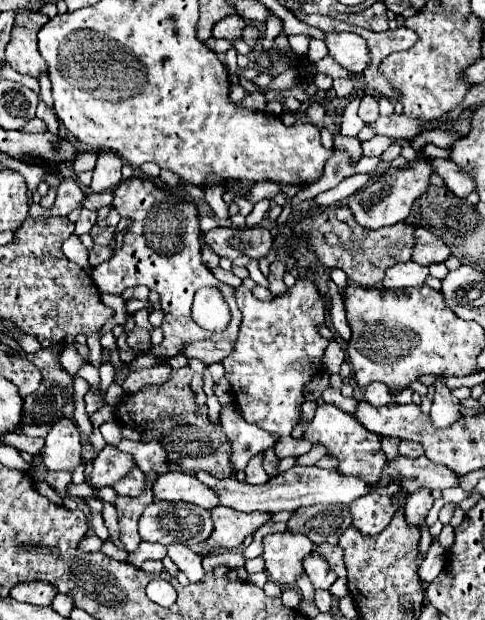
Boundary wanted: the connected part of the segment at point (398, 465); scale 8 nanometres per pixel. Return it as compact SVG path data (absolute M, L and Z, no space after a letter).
M399 455L397 459L387 461L387 469L383 469L383 481L379 485L387 485L391 477L399 477L399 483L405 491L413 493L421 487L425 489L445 489L445 487L457 487L457 475L449 471L443 465L431 463L425 455L417 459L409 459Z

